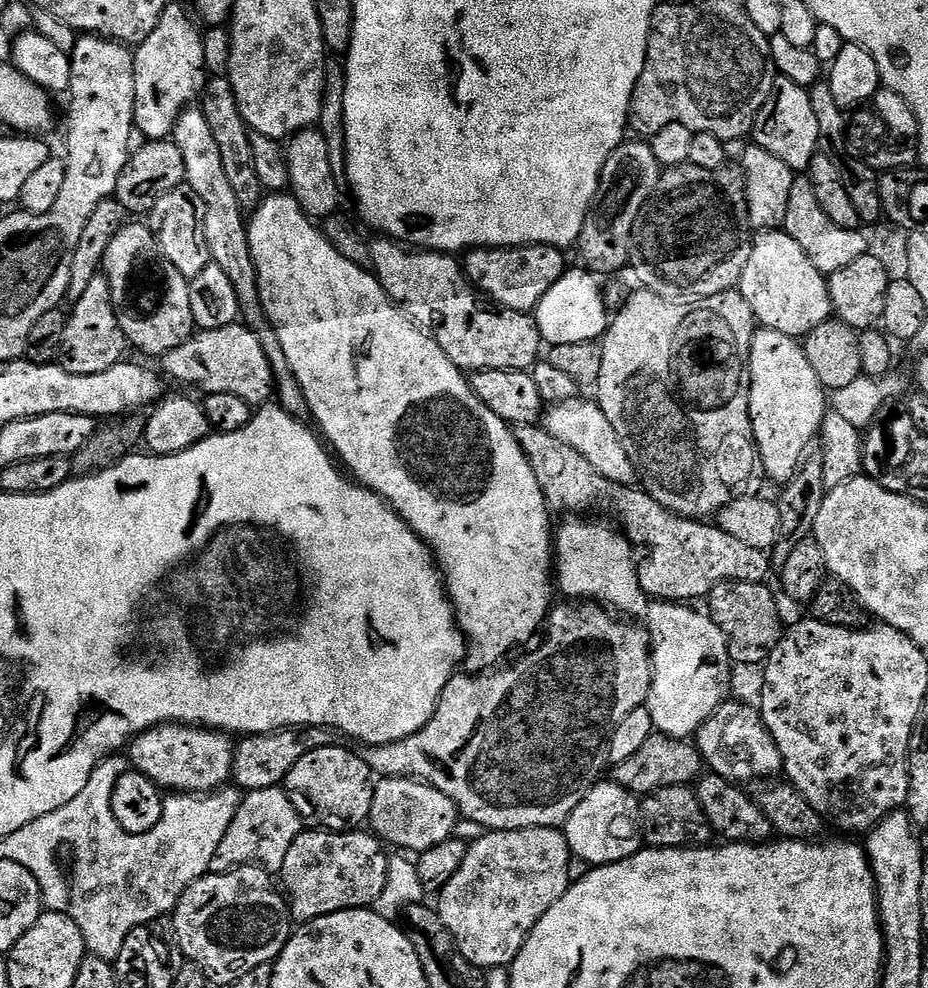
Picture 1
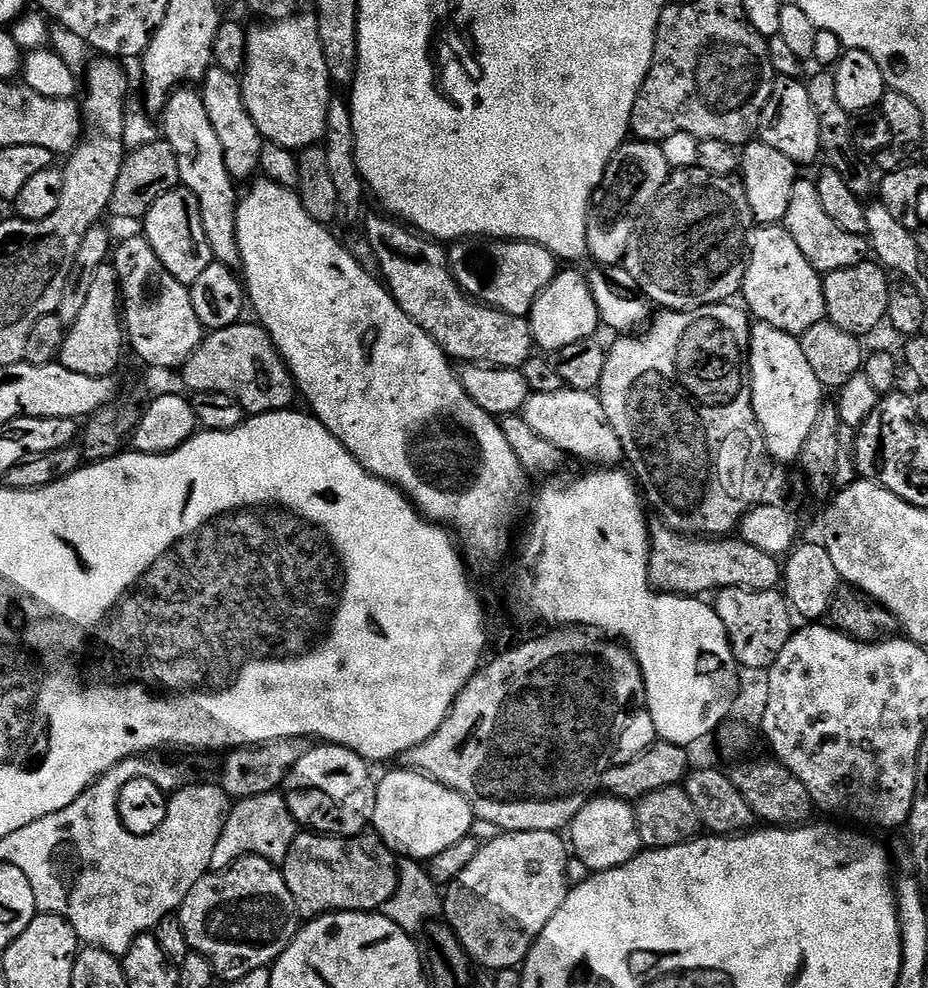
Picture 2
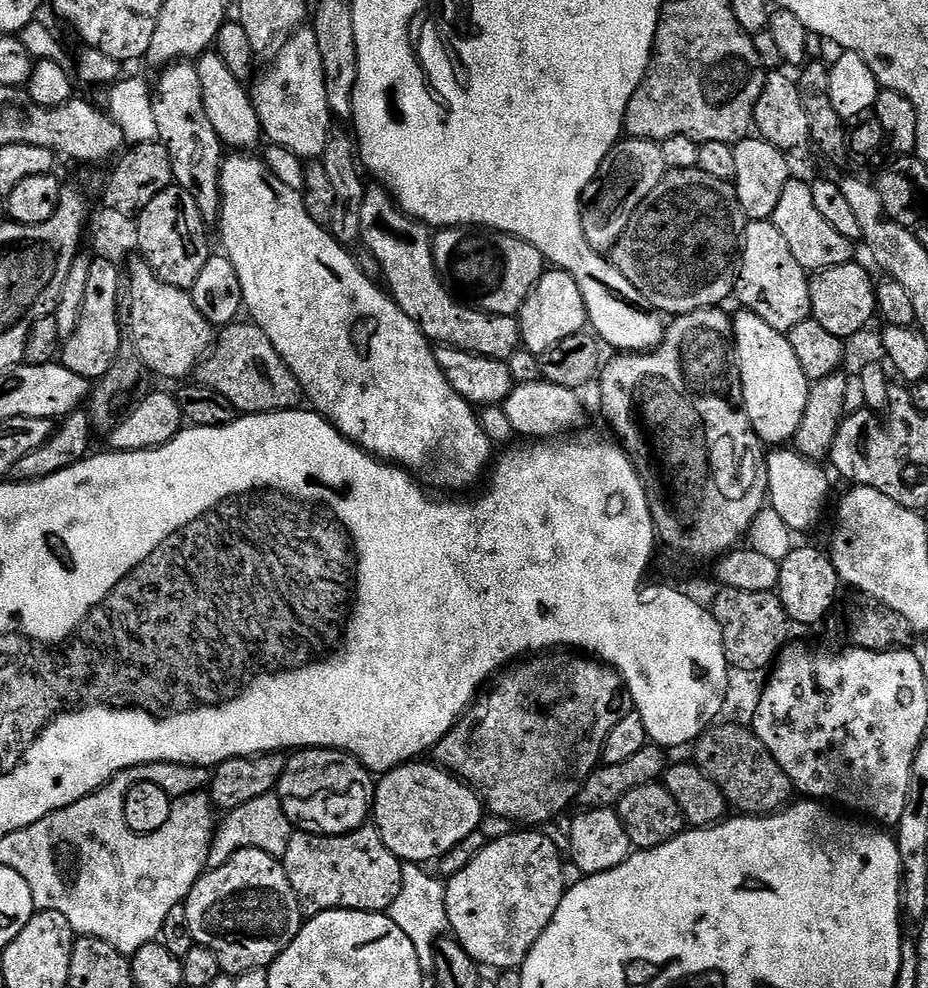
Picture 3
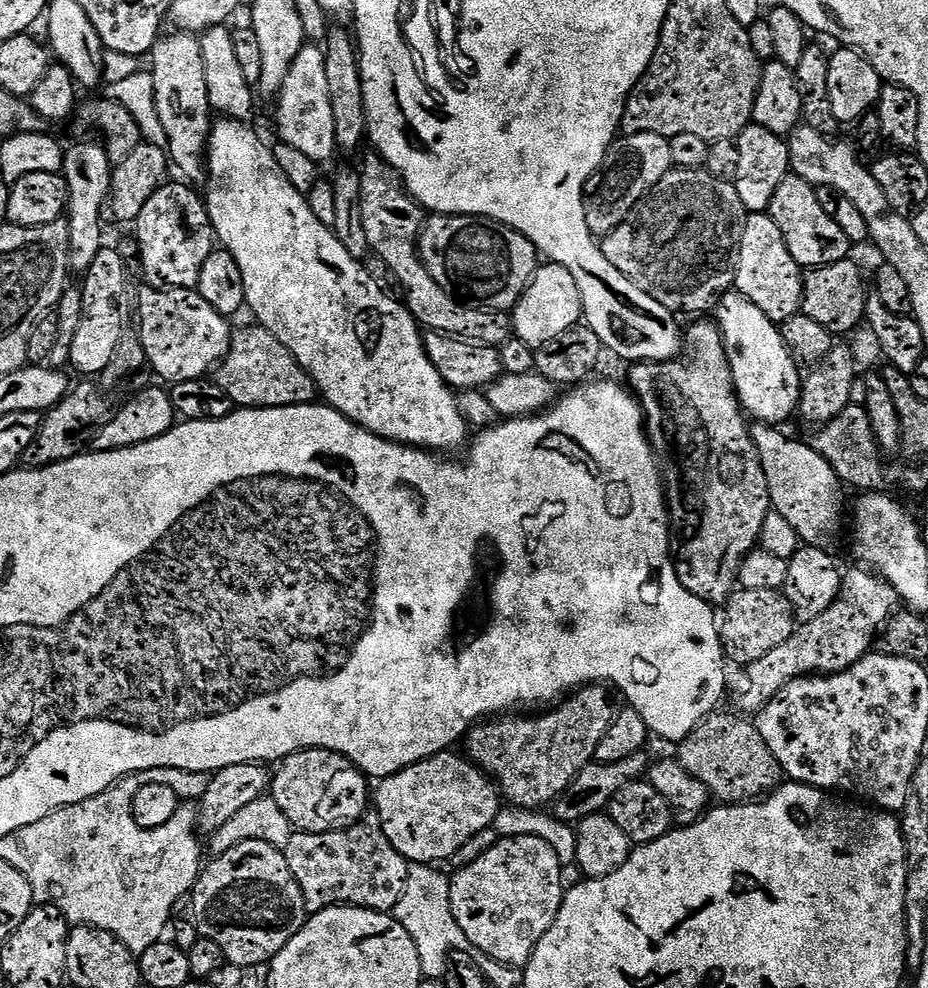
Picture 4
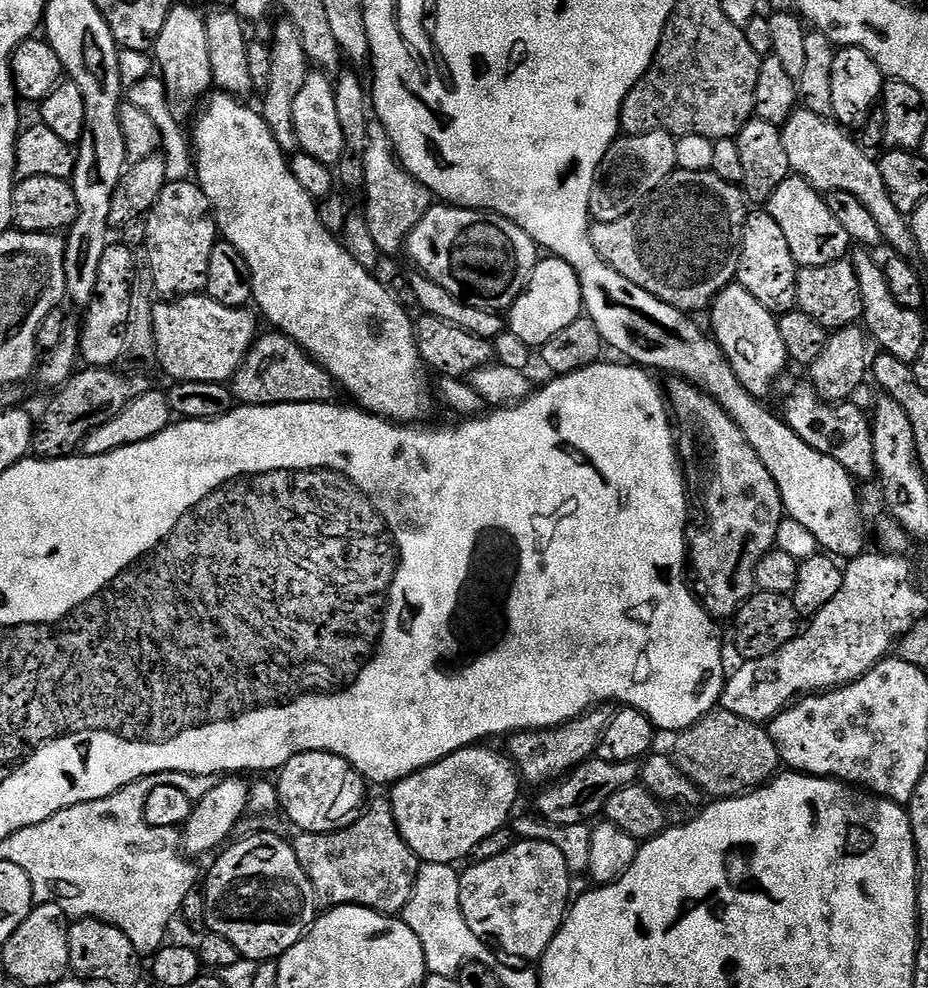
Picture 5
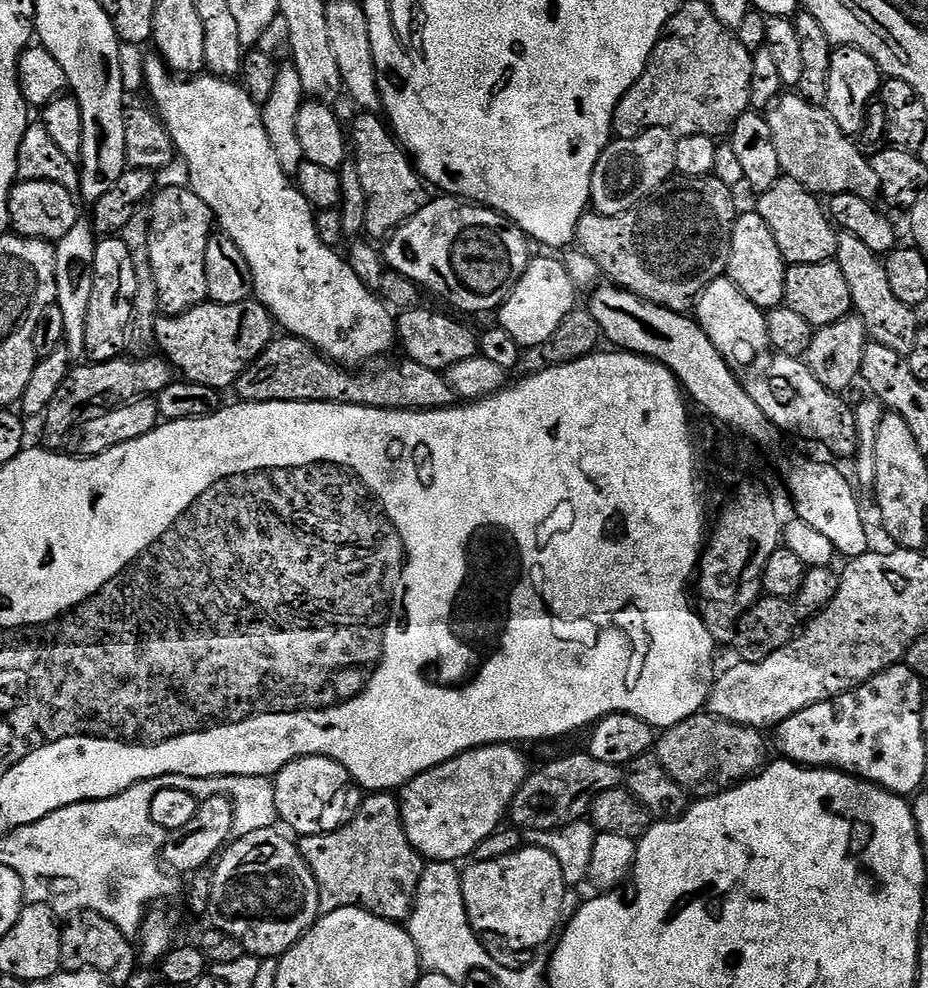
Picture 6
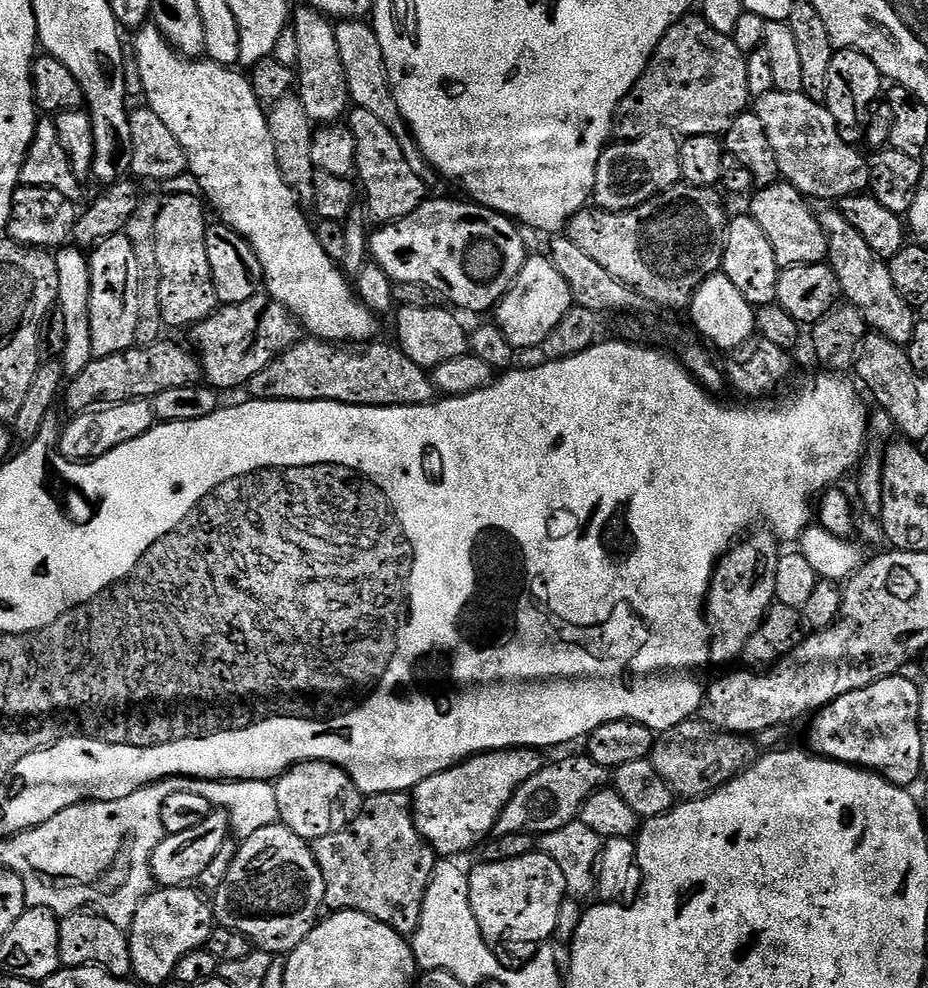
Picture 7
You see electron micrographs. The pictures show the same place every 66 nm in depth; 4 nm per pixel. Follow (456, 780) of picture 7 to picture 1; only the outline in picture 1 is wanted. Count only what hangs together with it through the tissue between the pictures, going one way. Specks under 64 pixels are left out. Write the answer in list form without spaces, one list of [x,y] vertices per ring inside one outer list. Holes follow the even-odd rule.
[[[381,777],[374,785],[374,800],[368,819],[371,831],[387,845],[419,854],[453,837],[460,819],[459,808],[448,795],[411,777]]]

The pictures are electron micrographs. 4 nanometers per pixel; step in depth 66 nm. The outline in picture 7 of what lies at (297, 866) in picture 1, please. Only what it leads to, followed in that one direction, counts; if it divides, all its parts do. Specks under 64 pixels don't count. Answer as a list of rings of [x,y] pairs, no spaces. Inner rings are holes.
[[[408,792],[368,796],[360,815],[342,830],[315,840],[312,853],[322,870],[324,908],[329,913],[361,912],[390,926],[399,936],[413,935],[438,855],[416,829]]]

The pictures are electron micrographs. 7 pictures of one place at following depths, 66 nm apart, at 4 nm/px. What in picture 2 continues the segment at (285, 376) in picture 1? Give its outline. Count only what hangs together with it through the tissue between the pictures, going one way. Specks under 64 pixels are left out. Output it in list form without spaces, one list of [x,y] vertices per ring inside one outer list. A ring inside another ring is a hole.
[[[192,86],[177,87],[168,97],[162,119],[163,139],[168,141],[178,158],[180,184],[188,188],[194,198],[198,198],[198,206],[202,210],[202,230],[206,230],[206,242],[210,242],[213,261],[225,264],[233,270],[239,269],[240,251],[236,234],[237,185],[227,172],[222,145],[210,124],[199,91]]]

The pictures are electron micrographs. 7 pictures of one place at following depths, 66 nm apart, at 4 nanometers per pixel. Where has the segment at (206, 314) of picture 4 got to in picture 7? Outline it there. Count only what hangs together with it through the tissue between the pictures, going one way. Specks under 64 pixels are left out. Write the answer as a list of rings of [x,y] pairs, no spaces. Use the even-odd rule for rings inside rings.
[[[257,294],[246,302],[217,307],[201,324],[192,325],[190,335],[194,351],[200,358],[203,379],[217,390],[243,389],[258,370],[266,370],[285,348],[296,345],[301,339],[302,328],[282,302],[267,294]]]

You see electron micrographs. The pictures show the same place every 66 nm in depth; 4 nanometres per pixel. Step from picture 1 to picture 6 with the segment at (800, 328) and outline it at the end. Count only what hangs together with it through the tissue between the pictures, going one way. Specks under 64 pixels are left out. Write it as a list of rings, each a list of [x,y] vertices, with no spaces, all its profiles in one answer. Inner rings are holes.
[[[755,210],[741,211],[732,228],[732,249],[726,273],[727,279],[732,280],[734,286],[738,286],[738,290],[742,290],[742,294],[746,294],[750,302],[754,302],[754,306],[771,310],[784,304],[788,270],[789,265],[782,250],[778,250],[778,242],[774,242],[770,226],[766,226],[766,218],[762,218]]]

